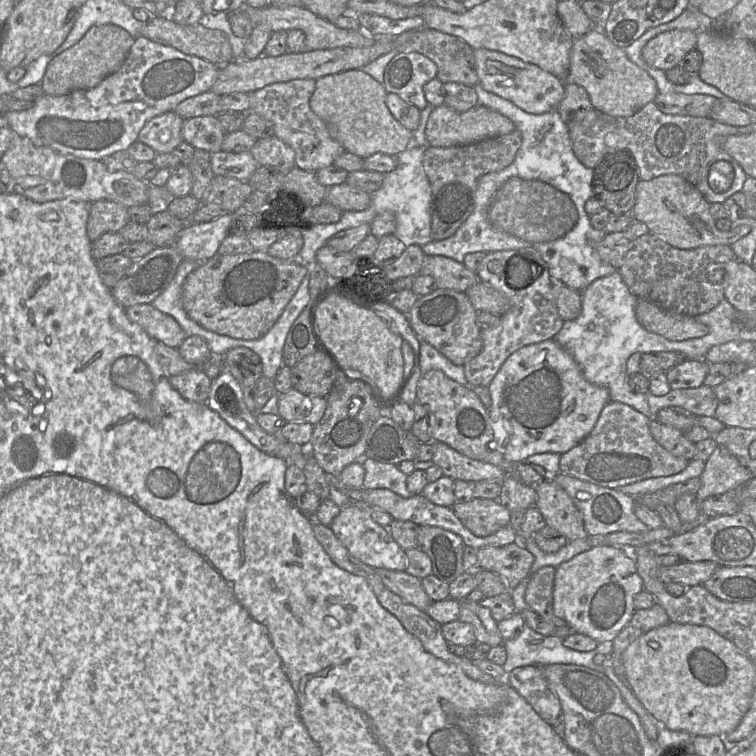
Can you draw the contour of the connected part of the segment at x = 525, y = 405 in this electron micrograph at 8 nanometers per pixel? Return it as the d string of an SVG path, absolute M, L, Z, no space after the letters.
M554 339L524 346L502 364L488 386L491 421L510 423L512 435L504 458L520 463L533 454L563 454L593 430L603 407L610 402L606 387L587 381L574 358Z

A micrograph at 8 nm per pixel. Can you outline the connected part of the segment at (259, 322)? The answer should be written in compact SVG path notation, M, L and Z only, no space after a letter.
M267 251L228 255L215 254L199 263L182 285L182 306L197 324L220 335L236 339L259 339L276 323L286 305L308 274L308 267L297 260L282 260L270 256Z

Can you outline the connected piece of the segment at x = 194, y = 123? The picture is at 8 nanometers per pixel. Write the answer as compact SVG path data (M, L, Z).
M217 115L185 119L181 129L183 140L195 149L215 153L221 150L226 136Z

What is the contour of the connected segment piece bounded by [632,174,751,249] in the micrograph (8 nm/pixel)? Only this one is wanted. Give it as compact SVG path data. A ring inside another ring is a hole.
M665 174L648 181L639 181L632 217L647 225L649 233L661 237L675 248L694 249L700 246L724 244L731 246L751 229L742 226L720 231L710 214L710 203L701 192L676 174Z

